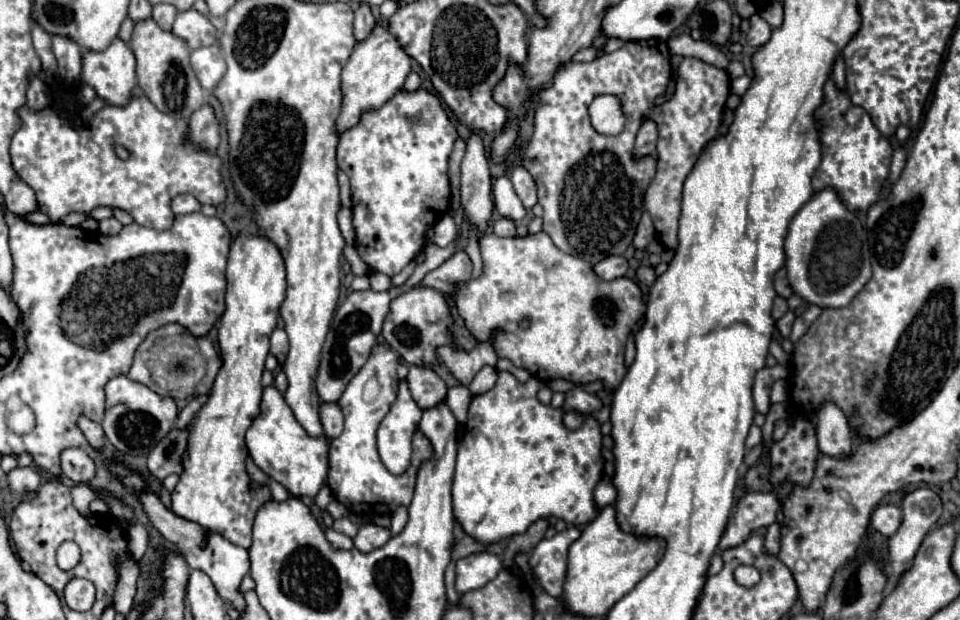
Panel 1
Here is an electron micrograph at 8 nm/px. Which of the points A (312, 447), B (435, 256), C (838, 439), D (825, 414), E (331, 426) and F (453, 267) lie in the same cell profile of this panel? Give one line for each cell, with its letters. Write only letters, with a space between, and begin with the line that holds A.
A
B
C D
E
F

